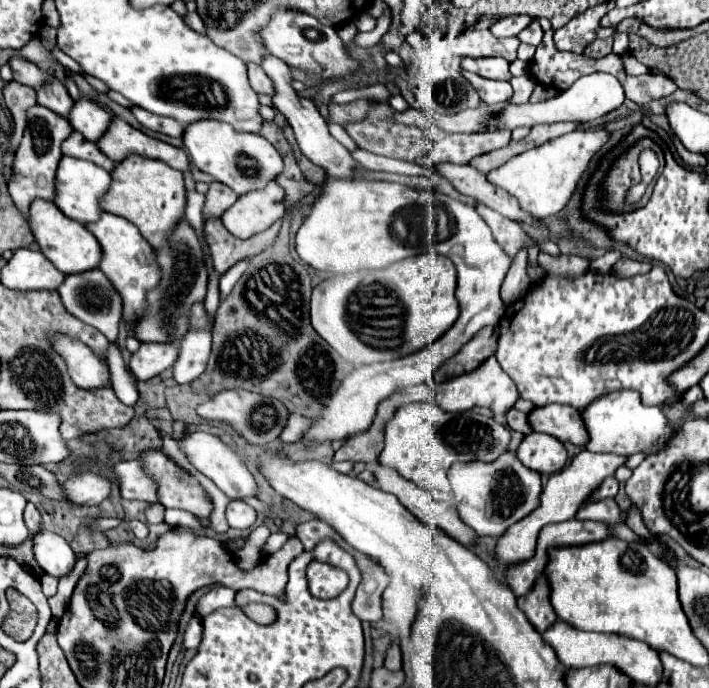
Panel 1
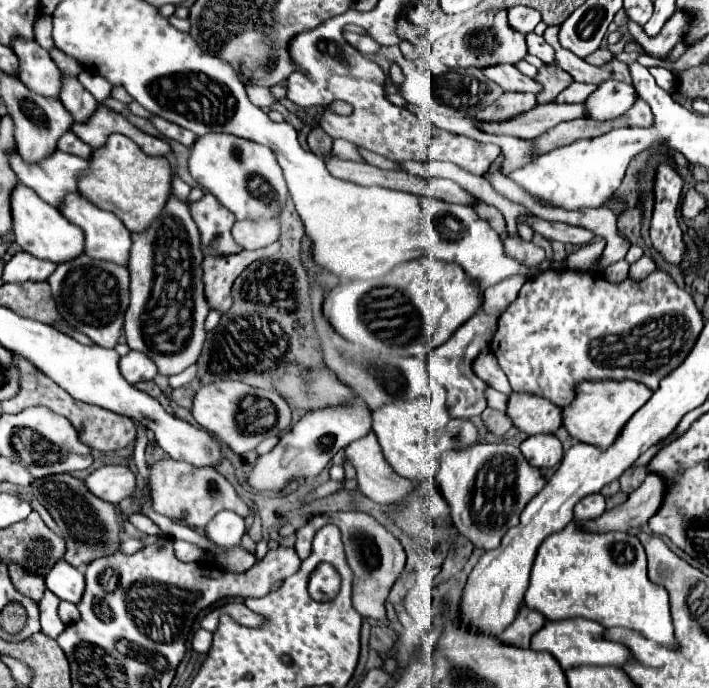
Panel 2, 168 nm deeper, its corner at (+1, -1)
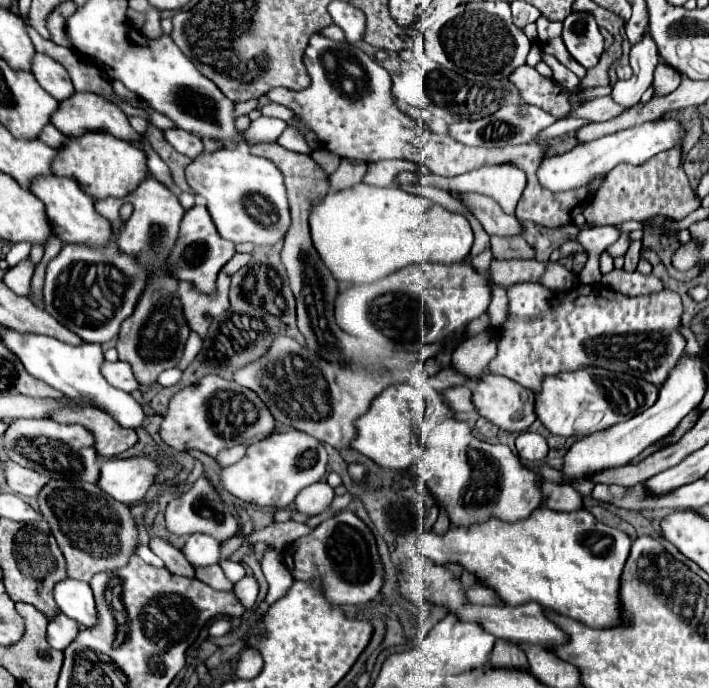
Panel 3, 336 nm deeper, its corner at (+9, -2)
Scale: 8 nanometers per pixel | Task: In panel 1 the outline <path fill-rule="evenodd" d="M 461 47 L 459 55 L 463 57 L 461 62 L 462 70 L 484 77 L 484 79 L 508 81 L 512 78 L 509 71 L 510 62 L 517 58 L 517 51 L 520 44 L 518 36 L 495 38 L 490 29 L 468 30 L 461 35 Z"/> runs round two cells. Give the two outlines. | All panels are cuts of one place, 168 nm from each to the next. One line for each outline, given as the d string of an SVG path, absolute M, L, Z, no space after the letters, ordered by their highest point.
M490 29L468 30L461 35L461 47L459 55L466 58L502 57L507 62L517 58L517 51L520 44L518 36L495 38Z
M482 57L462 59L462 70L484 77L484 79L508 81L512 78L509 64L502 57Z

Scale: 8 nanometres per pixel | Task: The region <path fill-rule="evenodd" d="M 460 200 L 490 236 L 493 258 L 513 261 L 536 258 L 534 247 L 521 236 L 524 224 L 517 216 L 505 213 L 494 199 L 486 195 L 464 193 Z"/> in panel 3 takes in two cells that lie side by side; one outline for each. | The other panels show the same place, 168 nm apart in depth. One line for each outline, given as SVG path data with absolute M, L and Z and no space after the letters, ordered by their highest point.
M476 193L461 194L460 200L468 208L488 236L519 237L524 233L523 221L504 212L494 199Z
M490 236L490 246L493 258L498 260L534 259L537 254L534 247L519 237Z

